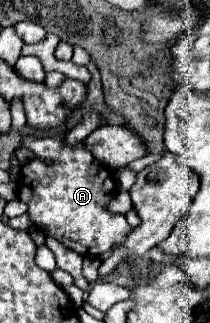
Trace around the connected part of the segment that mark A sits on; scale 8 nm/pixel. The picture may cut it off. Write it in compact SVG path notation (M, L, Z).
M63 136L57 138L25 138L23 142L39 158L51 160L43 164L31 160L23 164L21 178L17 182L19 200L29 206L31 222L45 234L61 242L63 246L79 252L81 256L103 256L113 246L121 246L125 234L131 230L125 216L105 210L107 202L117 194L117 186L111 170L93 164L91 152L81 144L67 148Z

